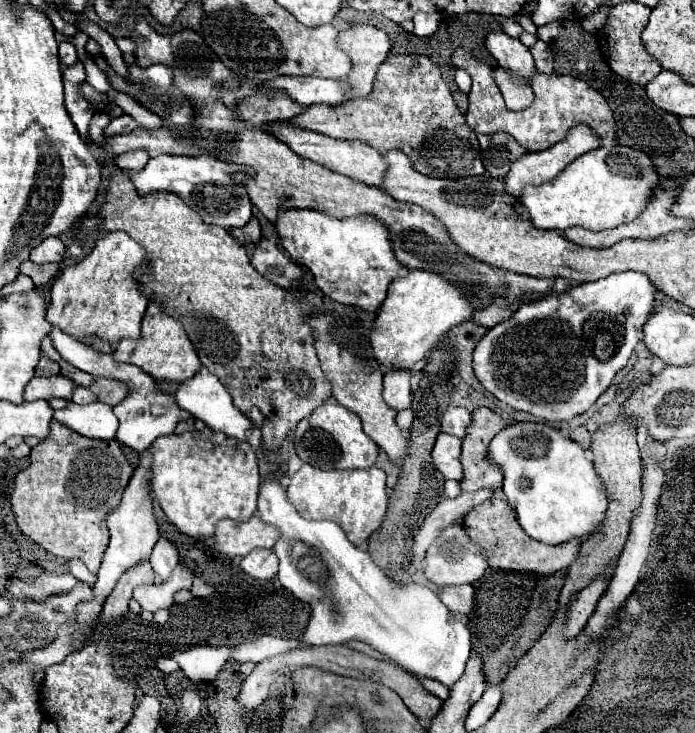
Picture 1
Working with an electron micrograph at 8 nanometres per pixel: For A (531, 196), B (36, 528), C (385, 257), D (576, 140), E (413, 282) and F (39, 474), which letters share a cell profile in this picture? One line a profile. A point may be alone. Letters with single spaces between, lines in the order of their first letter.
A
B F
C
D
E

